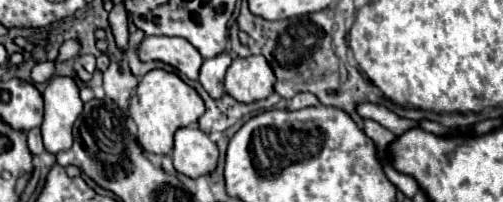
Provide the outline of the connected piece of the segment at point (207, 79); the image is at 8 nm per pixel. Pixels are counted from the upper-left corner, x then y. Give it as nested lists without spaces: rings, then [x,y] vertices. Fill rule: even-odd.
[[[221,52],[215,58],[203,60],[203,66],[199,72],[199,82],[209,92],[211,98],[221,98],[225,94],[223,78],[225,78],[229,64],[231,64],[231,56],[227,52]]]

